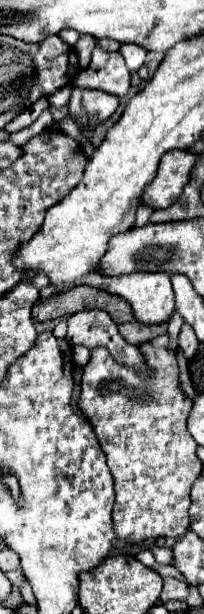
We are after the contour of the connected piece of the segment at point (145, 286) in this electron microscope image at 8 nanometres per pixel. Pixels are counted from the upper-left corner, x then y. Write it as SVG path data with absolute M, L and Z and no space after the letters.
M89 273L89 277L80 277L73 283L66 283L65 285L59 285L59 287L53 285L43 287L40 289L40 297L47 298L55 293L68 291L73 287L81 285L81 283L97 287L97 289L105 289L111 295L123 297L131 305L131 309L135 313L135 319L139 323L145 323L145 325L165 323L173 315L173 311L175 311L175 301L173 301L173 289L171 289L171 281L169 281L169 273L129 273L129 275L121 275L121 277Z

